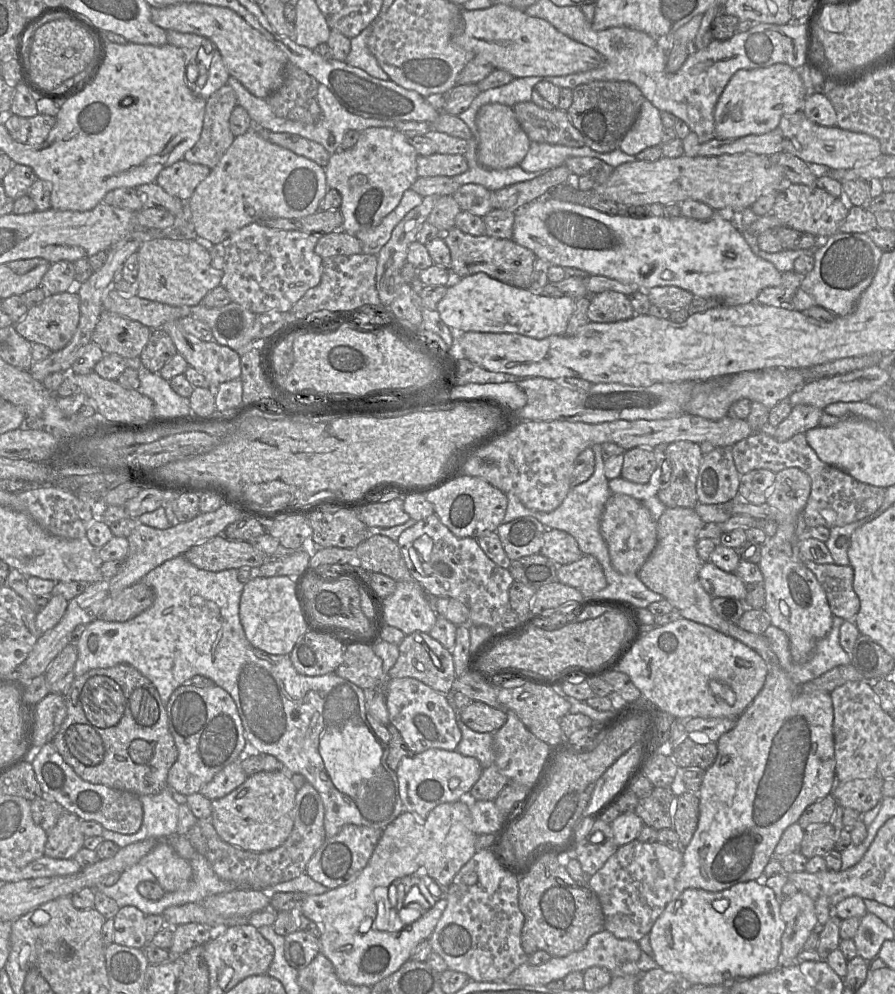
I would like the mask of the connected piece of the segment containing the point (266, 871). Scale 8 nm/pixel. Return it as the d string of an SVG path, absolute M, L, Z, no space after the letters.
M306 781L296 792L293 829L285 842L275 849L264 852L254 852L233 846L225 842L217 834L210 819L197 819L197 822L189 830L186 837L192 847L208 860L214 873L221 880L236 885L238 889L263 890L272 885L294 879L302 873L306 873L305 871L308 862L326 839L324 816L325 808L318 791Z

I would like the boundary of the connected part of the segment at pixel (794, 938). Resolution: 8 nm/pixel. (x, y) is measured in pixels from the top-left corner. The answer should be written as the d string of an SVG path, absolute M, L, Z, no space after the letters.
M798 891L792 896L783 898L780 915L786 923L781 939L781 960L793 961L803 950L806 940L817 925L815 901Z

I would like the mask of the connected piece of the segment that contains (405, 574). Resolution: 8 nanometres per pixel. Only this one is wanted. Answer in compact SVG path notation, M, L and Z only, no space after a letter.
M369 536L356 548L359 566L369 573L381 573L396 582L415 581L409 572L398 543L387 536Z

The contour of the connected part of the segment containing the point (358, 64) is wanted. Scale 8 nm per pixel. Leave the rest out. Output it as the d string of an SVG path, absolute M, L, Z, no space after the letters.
M374 23L366 27L359 35L350 39L350 52L345 63L352 67L360 68L372 77L389 80L389 76L379 65L375 56L368 48L368 39L371 36Z

